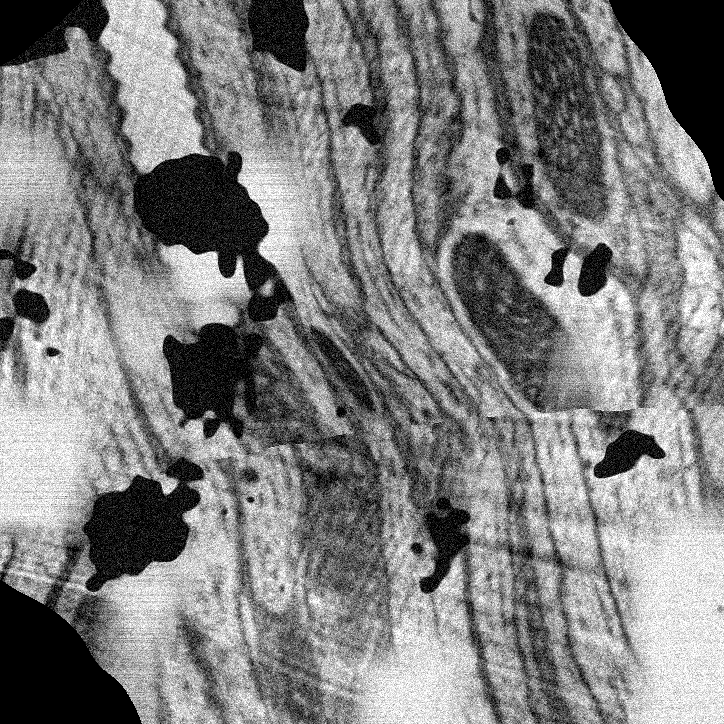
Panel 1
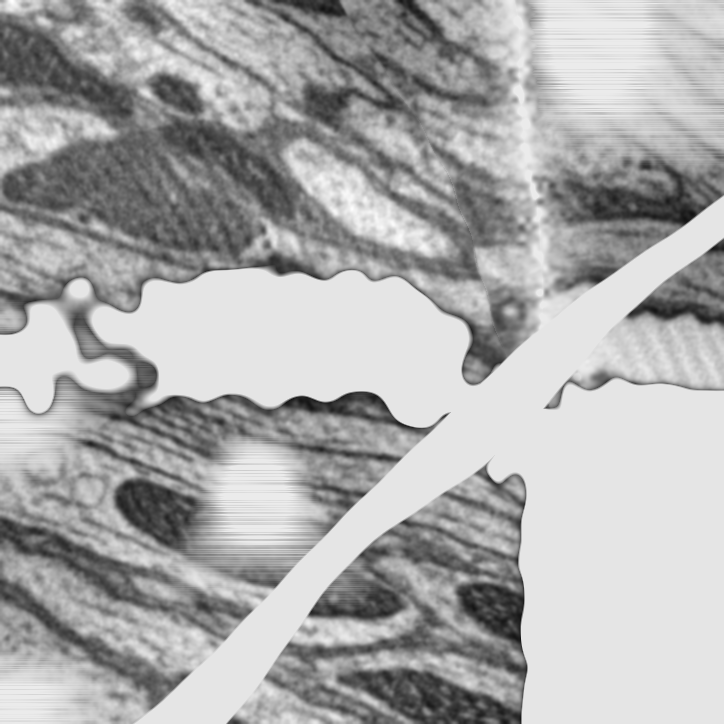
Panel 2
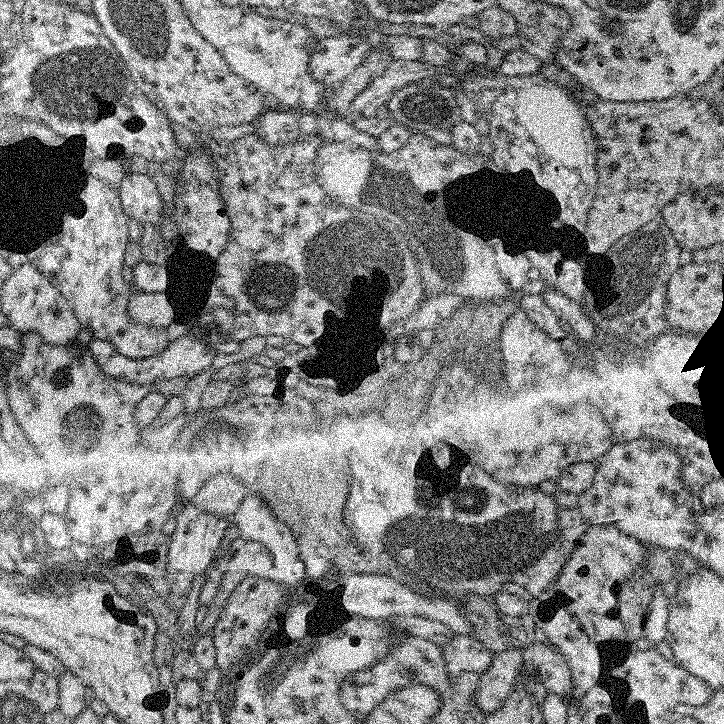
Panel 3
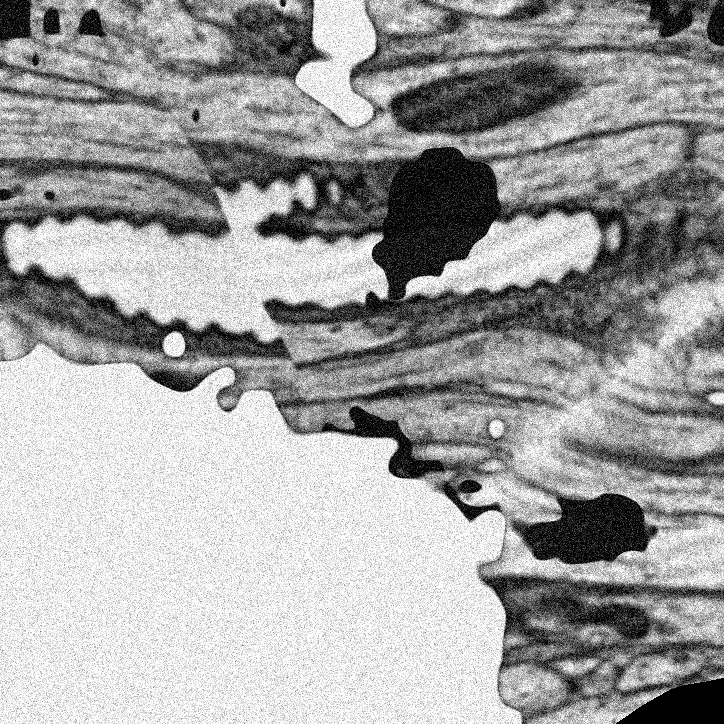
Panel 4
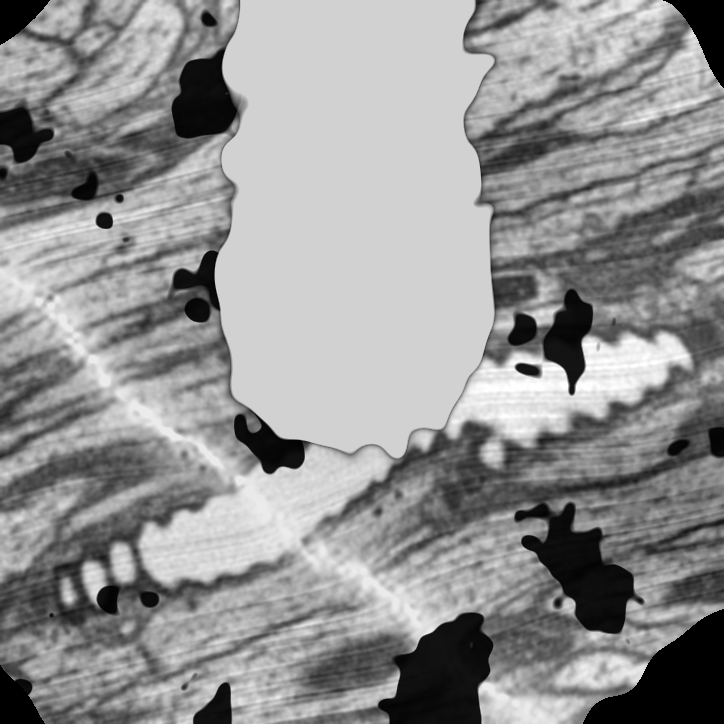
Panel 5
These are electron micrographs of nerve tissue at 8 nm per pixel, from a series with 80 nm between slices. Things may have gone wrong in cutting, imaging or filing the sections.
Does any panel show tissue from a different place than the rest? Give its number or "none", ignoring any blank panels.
3

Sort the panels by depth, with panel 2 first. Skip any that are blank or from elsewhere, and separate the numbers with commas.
2, 1, 5, 4

